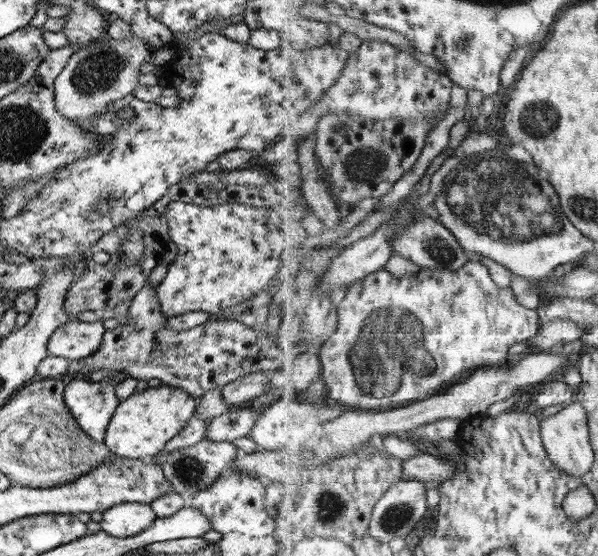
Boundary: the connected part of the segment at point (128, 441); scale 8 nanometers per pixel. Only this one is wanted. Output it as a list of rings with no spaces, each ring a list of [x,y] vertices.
[[[165,385],[147,387],[118,402],[109,418],[101,442],[119,457],[129,460],[150,460],[183,429],[188,419],[194,415],[195,407],[195,399],[182,389]]]

